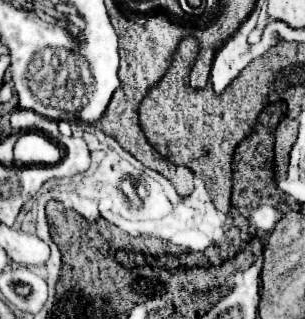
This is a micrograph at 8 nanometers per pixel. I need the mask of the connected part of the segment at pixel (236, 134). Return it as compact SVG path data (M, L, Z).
M185 36L179 42L171 68L143 98L138 109L139 122L149 144L169 162L191 168L193 188L197 178L205 180L205 188L213 198L215 208L227 214L231 200L231 158L237 144L257 122L257 116L265 106L265 92L255 92L253 84L249 84L249 76L245 76L245 80L233 80L221 94L213 92L211 84L203 90L191 88L189 72L198 51L199 44L193 36Z

